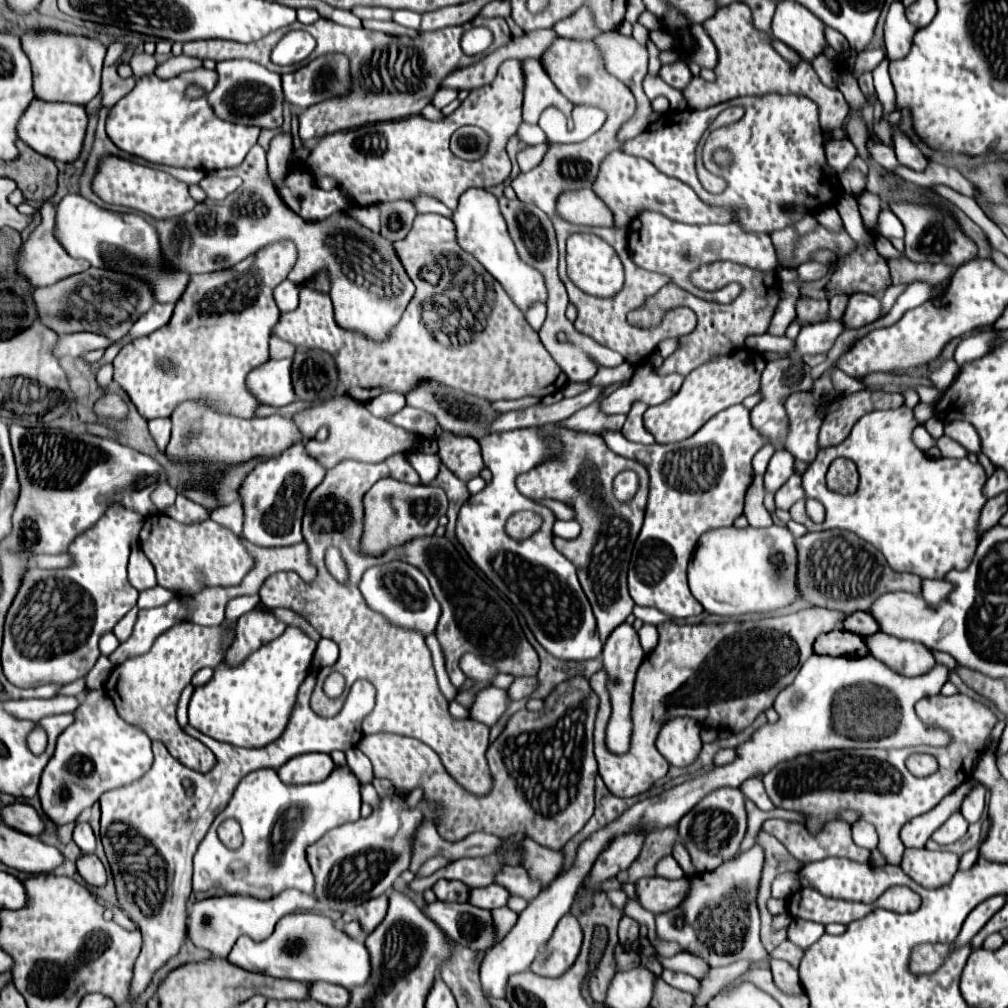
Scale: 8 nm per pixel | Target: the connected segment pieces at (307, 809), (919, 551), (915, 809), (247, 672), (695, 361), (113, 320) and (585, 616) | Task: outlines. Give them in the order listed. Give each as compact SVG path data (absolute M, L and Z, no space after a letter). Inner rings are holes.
M337 767L325 781L313 785L285 785L273 769L257 769L245 775L229 805L215 817L209 833L199 843L193 857L193 891L209 891L221 887L229 895L251 895L269 899L285 889L311 891L315 877L309 869L305 849L321 839L329 829L357 821L361 809L359 779L349 767ZM223 819L237 819L243 829L243 845L229 849L221 845L217 827Z
M905 405L899 409L887 409L887 411L871 411L863 415L851 429L849 437L835 445L821 449L815 457L815 461L809 465L809 469L803 475L803 489L805 499L813 497L819 499L825 505L825 521L821 525L815 525L807 513L805 513L805 499L795 503L791 507L791 517L797 523L803 523L809 531L825 531L825 529L843 529L851 531L863 541L871 543L875 549L883 553L889 567L893 571L907 571L919 577L927 579L943 579L947 571L951 569L965 569L971 559L973 551L979 543L977 539L977 515L981 507L985 505L985 497L981 493L987 475L979 463L971 465L967 459L929 459L927 453L923 453L913 443L913 429L917 427L917 421L913 417L913 411L909 411ZM847 457L857 465L859 471L859 487L853 495L841 495L829 491L825 483L827 467L833 459Z
M933 695L921 699L917 715L929 725L939 725L953 733L953 743L947 751L933 751L929 747L917 749L839 749L839 751L815 751L811 755L797 755L791 761L781 761L765 777L765 791L775 807L793 809L807 815L811 823L809 831L817 833L825 821L837 817L841 809L857 809L861 817L875 825L879 838L878 849L885 855L887 863L899 865L905 851L899 831L917 815L931 811L953 787L961 785L971 777L973 763L985 747L985 739L993 725L995 715L981 703L967 695ZM911 753L929 753L939 761L939 769L929 777L915 777L907 771L905 759Z
M287 627L285 633L271 643L263 645L255 653L251 653L241 665L231 667L225 661L215 667L215 673L209 683L195 687L195 693L189 703L189 725L199 729L201 733L225 741L237 747L265 747L267 743L273 743L275 739L281 737L289 723L289 715L297 703L297 691L299 685L305 681L309 669L311 669L311 659L315 653L317 643L307 637L301 629L297 627Z
M715 261L715 263L697 267L691 273L691 283L695 287L711 287L711 289L721 289L729 283L739 283L743 289L733 303L721 305L721 303L713 303L713 301L703 301L703 299L679 289L677 285L669 283L653 297L653 303L649 303L649 311L631 311L627 315L627 319L631 323L659 323L657 307L685 305L685 307L693 309L697 315L697 327L689 335L679 339L679 349L663 361L663 365L657 369L657 375L679 373L685 377L685 375L689 375L689 371L699 367L699 363L705 363L705 359L711 359L713 355L723 355L723 353L735 351L737 347L745 347L745 339L749 335L761 335L767 331L769 321L771 321L777 301L779 301L779 279L775 275L765 275L761 271L753 271L749 267L741 267L731 261Z
M89 267L87 271L71 275L67 279L61 279L49 287L37 287L33 291L33 299L37 303L37 309L41 311L41 323L45 323L53 331L59 331L59 335L75 331L93 331L109 335L113 341L121 339L131 329L131 325L153 305L153 295L149 295L149 287L145 287L145 283L141 283L139 279L95 267Z
M531 427L491 433L485 439L479 439L479 445L483 461L491 469L493 479L483 491L471 495L461 507L457 517L457 539L463 543L473 563L515 603L535 639L549 653L565 661L587 661L599 657L603 643L597 639L595 617L589 599L579 585L577 569L553 547L553 525L557 517L549 507L523 497L515 485L521 473L561 457L563 445L559 437ZM525 509L539 513L543 517L543 525L539 529L539 537L515 541L505 535L505 521L509 515ZM541 607L545 607L545 611L541 611Z

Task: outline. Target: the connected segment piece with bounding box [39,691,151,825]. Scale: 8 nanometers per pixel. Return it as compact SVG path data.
M89 691L75 715L77 721L59 735L55 755L43 769L39 783L41 807L57 825L75 821L99 795L135 783L151 767L151 739L139 727L125 723L103 691Z

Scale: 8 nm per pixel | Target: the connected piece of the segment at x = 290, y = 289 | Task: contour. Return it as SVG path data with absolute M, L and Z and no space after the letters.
M283 281L281 285L277 285L277 289L273 291L273 297L277 299L277 307L281 313L287 313L287 311L293 311L297 309L297 303L299 303L299 287L291 281Z

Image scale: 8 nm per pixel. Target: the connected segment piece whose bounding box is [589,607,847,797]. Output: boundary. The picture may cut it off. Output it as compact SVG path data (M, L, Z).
M811 607L793 615L745 623L659 625L659 645L649 657L645 657L637 671L631 707L631 747L623 755L611 753L605 743L605 729L611 717L609 693L605 691L605 671L599 671L589 679L591 689L599 697L595 757L599 763L599 775L607 789L617 797L635 797L649 791L667 775L669 765L661 753L655 751L655 739L661 727L675 717L693 717L703 727L731 729L735 733L749 727L759 713L773 707L777 693L795 679L801 665L809 655L813 655L815 639L823 633L843 629L845 617L843 611Z

